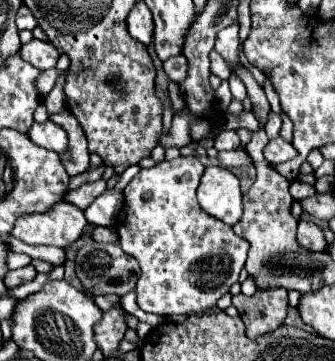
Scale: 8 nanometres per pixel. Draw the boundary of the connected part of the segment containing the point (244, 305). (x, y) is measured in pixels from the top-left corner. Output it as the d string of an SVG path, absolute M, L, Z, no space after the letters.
M269 289L269 293L255 293L253 297L235 295L233 305L237 307L245 325L245 333L251 341L281 327L287 317L287 291Z

